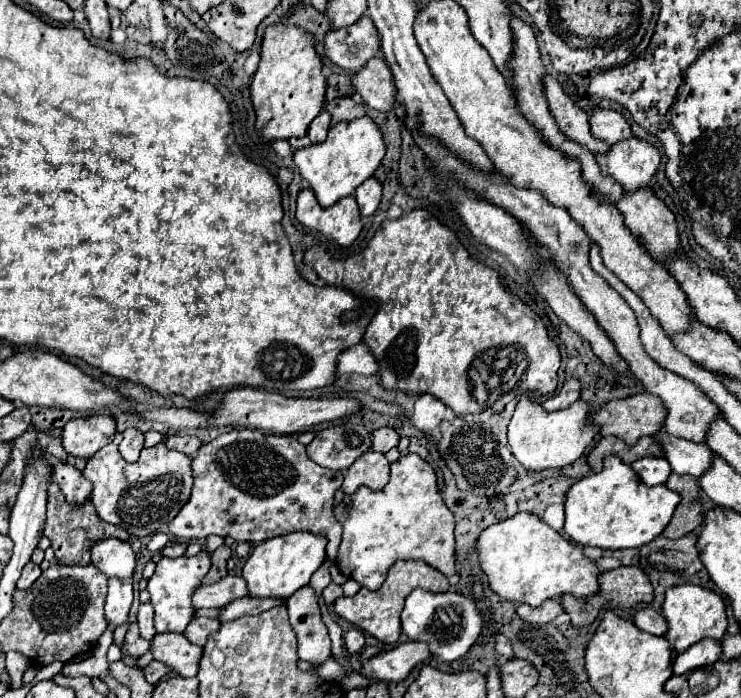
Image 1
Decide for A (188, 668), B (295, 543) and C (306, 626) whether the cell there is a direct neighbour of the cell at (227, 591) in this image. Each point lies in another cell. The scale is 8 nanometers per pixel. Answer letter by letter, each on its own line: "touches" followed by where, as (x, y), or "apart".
A: apart
B: touches (246, 585)
C: apart

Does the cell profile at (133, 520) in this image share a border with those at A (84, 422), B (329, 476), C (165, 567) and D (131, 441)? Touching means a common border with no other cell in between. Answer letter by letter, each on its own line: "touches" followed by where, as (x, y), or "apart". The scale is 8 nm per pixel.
A: touches (100, 449)
B: touches (190, 492)
C: apart
D: touches (125, 459)

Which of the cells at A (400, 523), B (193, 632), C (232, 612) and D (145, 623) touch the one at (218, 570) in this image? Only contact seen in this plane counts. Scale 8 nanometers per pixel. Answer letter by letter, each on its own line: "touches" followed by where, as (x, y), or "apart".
A: apart
B: apart
C: apart
D: apart

